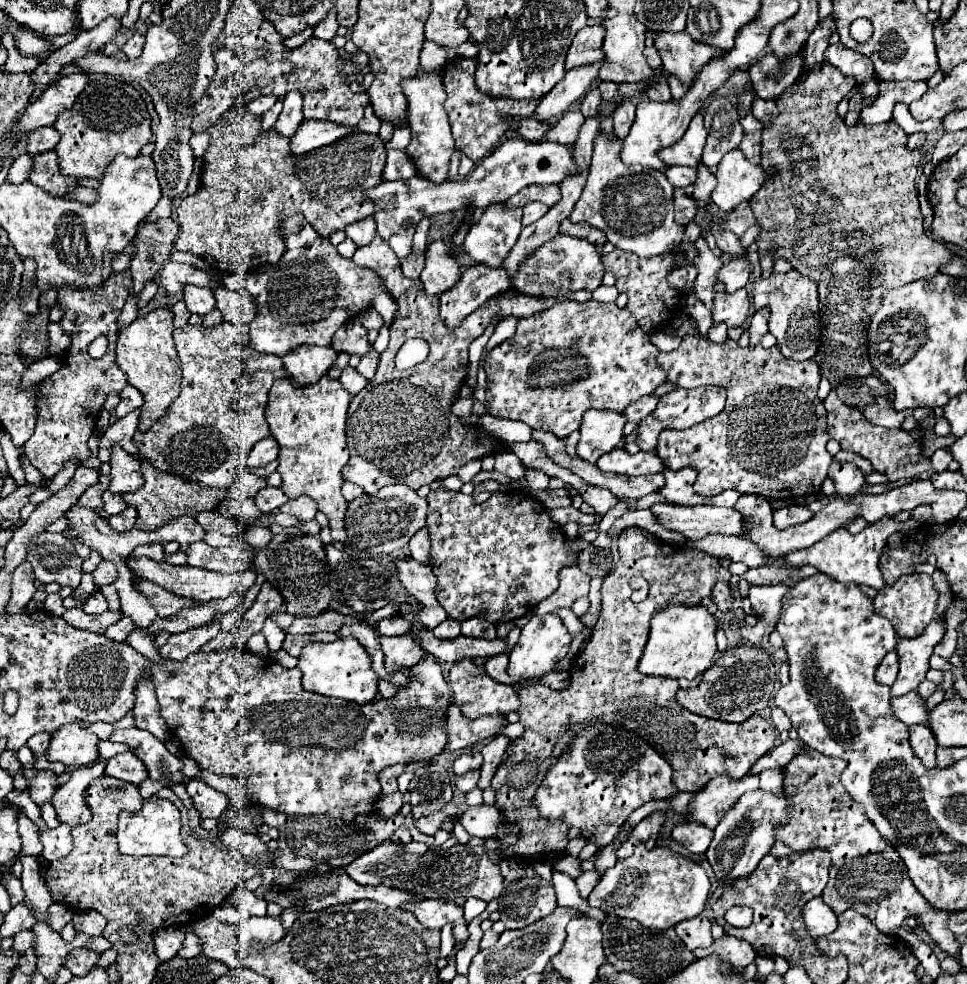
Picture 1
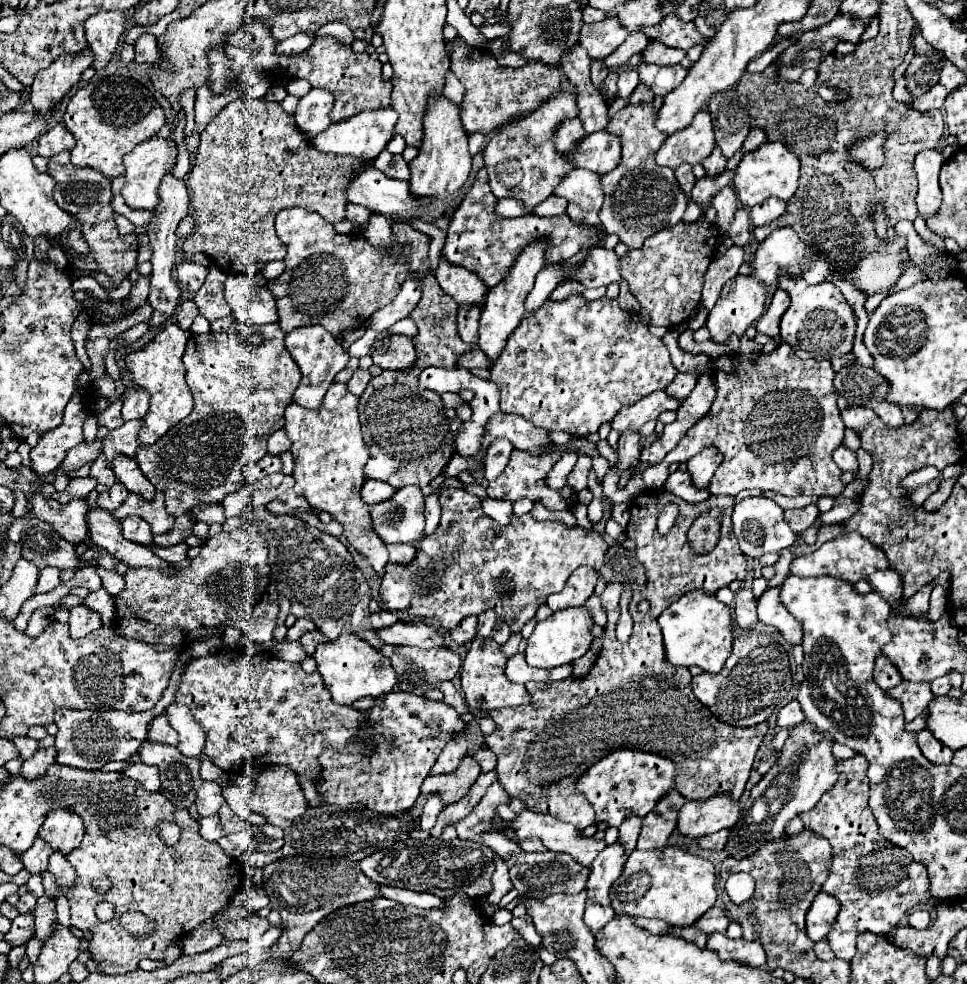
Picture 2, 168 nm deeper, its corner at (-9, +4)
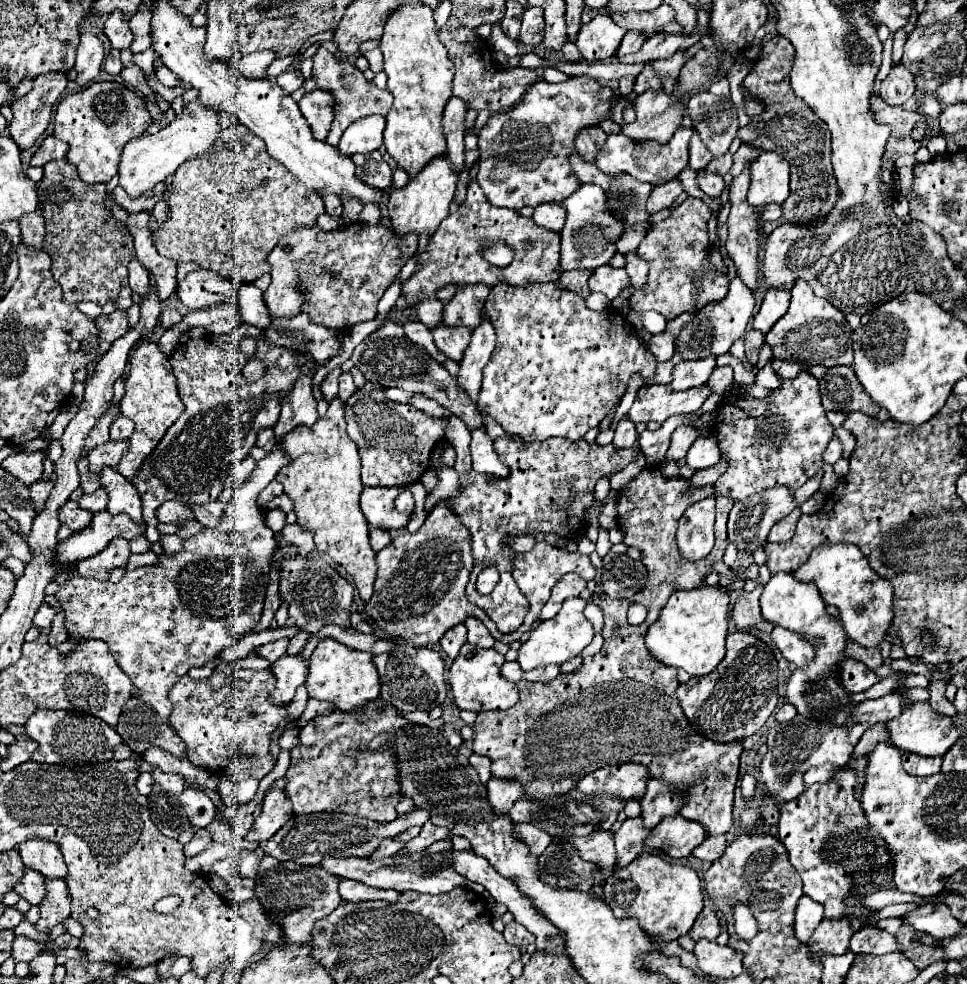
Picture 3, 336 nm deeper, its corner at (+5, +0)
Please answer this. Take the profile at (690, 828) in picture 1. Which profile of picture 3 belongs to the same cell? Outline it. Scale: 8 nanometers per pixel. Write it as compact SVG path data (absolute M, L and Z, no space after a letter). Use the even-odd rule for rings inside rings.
M720 835L720 837L708 837L700 847L696 847L692 851L694 857L698 859L704 859L704 861L716 861L726 849L726 835Z

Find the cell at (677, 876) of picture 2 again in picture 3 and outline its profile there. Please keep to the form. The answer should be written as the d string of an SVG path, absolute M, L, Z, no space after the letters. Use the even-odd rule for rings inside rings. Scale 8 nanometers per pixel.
M644 851L628 867L608 877L602 901L614 911L616 917L634 917L648 935L662 937L662 941L672 941L690 931L702 911L704 897L698 873L694 869L670 863L660 855Z

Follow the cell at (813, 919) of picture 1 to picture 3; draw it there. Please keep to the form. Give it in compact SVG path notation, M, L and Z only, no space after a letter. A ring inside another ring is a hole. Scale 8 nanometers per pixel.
M808 895L800 897L798 905L796 905L796 923L794 923L794 931L796 937L802 943L808 943L808 939L812 937L812 933L816 931L816 927L822 921L824 909L820 903L816 903L814 899L810 899Z

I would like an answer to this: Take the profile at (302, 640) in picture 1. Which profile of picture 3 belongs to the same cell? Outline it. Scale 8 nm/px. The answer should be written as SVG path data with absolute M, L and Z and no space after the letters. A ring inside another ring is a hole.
M298 633L298 635L294 635L292 639L290 639L290 645L288 645L288 653L300 653L302 649L304 649L304 645L306 645L306 641L308 641L308 633Z

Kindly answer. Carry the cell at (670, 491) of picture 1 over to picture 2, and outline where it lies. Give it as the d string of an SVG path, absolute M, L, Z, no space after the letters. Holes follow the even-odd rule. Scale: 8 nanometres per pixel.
M706 447L704 451L696 453L686 465L688 465L688 473L694 479L694 485L698 487L708 487L714 471L718 469L718 465L722 463L722 453L714 447Z

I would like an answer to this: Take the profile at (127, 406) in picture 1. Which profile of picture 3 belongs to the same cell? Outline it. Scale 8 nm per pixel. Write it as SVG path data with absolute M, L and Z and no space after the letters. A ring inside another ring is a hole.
M118 415L116 421L110 425L110 439L130 439L132 431L134 431L134 421L124 415Z

